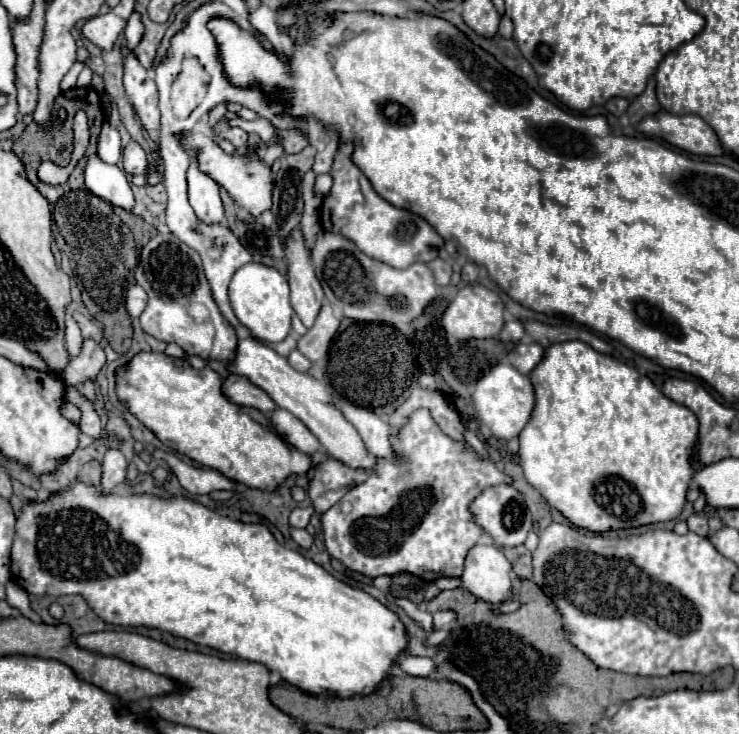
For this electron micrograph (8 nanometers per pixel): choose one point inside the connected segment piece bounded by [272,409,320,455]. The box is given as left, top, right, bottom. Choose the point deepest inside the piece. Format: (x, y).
(291, 428)

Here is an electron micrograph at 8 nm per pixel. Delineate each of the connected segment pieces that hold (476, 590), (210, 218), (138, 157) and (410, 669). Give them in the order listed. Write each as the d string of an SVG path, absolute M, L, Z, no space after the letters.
M476 545L466 557L466 567L460 577L462 587L474 597L494 605L512 599L512 563L498 547Z
M194 163L188 169L188 201L202 223L220 225L226 221L216 181L198 171Z
M130 141L130 145L124 147L124 171L128 175L144 175L146 167L148 167L148 161L146 161L144 149L138 143Z
M414 655L398 657L398 667L414 677L428 677L436 671L436 665L430 657L414 657Z

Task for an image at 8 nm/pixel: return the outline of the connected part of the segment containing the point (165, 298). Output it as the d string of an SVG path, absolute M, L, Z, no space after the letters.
M158 233L148 241L140 253L140 263L136 267L136 283L148 293L148 307L140 315L144 333L164 343L176 343L186 351L186 355L194 355L204 361L236 359L236 329L228 323L212 297L210 283L202 269L202 259L174 233Z

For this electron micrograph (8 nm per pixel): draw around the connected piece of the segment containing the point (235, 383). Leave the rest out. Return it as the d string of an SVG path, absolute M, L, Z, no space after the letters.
M230 375L228 379L224 379L224 395L230 401L236 401L236 405L254 407L262 413L272 413L276 409L276 403L268 397L268 393L248 381L248 377L244 375Z

